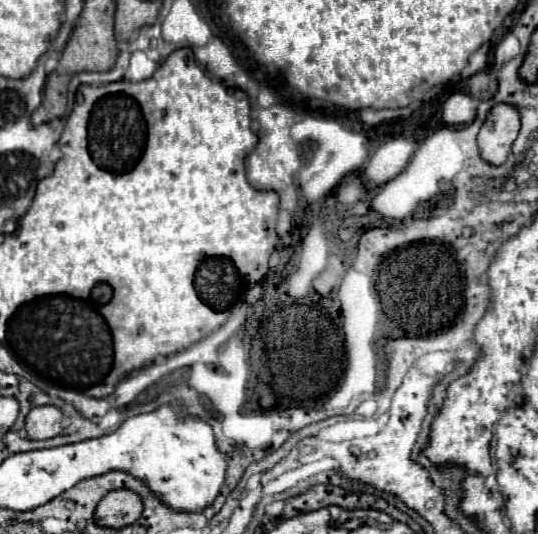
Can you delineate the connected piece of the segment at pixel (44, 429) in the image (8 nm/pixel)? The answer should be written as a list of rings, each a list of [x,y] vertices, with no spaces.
[[[52,405],[34,407],[26,415],[26,435],[28,439],[50,439],[56,437],[62,431],[62,411],[54,409]]]

